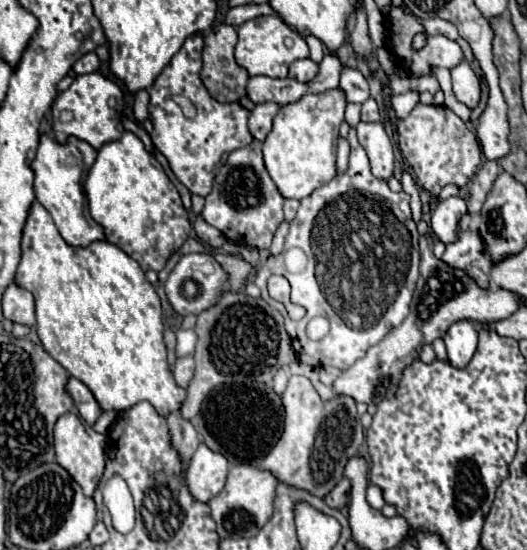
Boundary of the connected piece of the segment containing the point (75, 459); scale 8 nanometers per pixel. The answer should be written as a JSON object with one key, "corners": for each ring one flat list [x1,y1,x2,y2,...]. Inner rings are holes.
{"corners":[[65,413,63,417,59,417,59,421,55,423,55,455,57,455,57,463,81,485,83,493,87,497,93,495,103,469,105,469,105,447,107,447,107,437,93,431,91,425,87,425,79,415,75,413]]}

